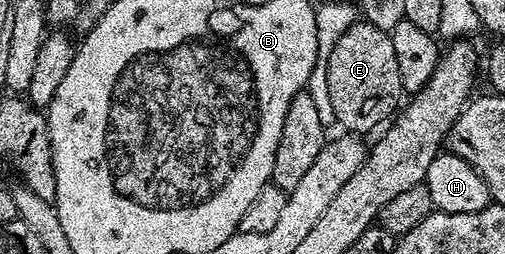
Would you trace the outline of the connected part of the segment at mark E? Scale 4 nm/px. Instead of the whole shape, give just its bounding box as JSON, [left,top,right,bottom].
[324,20,404,135]

